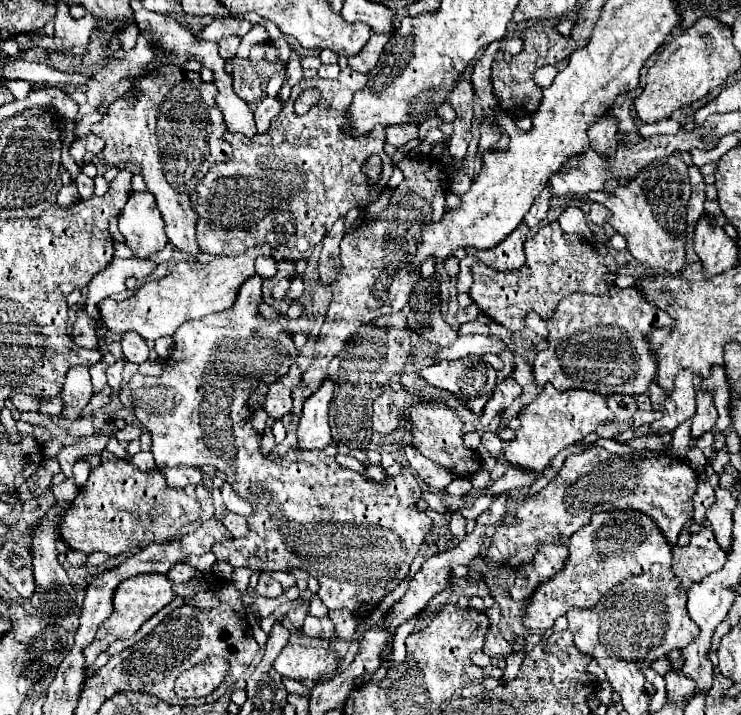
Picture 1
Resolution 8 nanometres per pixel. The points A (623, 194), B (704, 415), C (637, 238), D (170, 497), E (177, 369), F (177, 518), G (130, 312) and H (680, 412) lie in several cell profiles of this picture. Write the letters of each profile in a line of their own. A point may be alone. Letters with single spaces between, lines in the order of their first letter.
A C
B
D F
E
G
H

